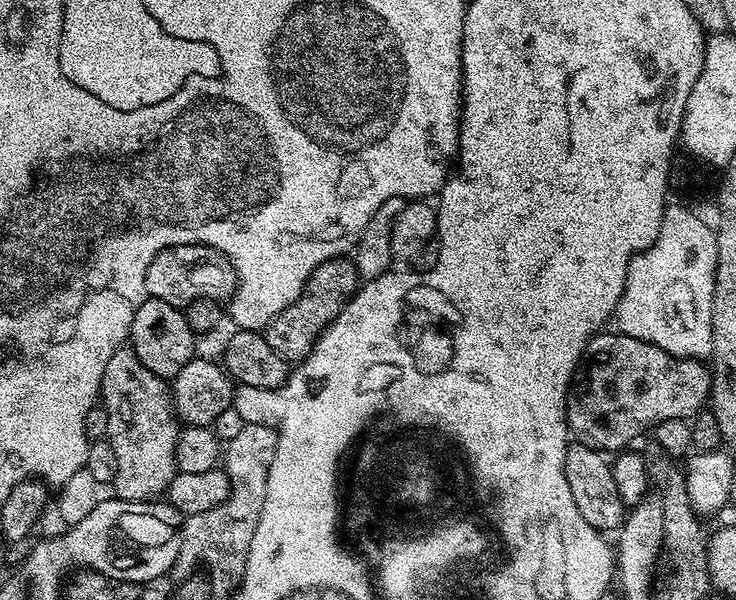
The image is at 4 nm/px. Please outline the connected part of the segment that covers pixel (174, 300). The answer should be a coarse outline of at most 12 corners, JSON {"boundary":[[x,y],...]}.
{"boundary":[[208,242],[175,244],[150,262],[151,299],[181,310],[237,295],[232,261]]}

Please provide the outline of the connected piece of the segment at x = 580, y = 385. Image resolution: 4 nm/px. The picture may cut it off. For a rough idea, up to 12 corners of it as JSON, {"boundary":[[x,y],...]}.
{"boundary":[[590,338],[568,430],[605,454],[709,403],[707,363]]}

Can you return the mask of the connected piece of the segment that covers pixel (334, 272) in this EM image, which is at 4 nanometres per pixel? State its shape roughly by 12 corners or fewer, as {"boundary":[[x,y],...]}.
{"boundary":[[322,262],[262,333],[303,360],[357,287],[356,265]]}

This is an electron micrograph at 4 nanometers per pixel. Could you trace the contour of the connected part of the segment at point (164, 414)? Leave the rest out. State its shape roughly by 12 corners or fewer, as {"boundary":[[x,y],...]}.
{"boundary":[[131,347],[100,393],[121,500],[167,493],[181,425]]}

